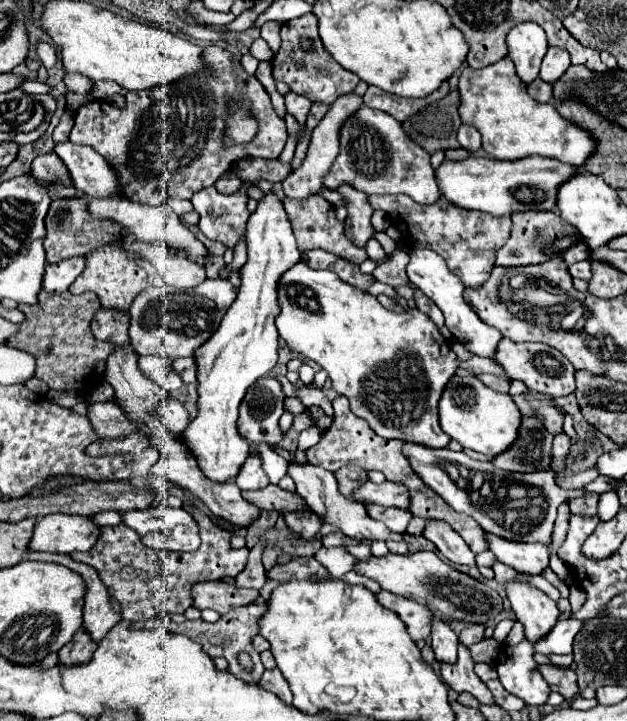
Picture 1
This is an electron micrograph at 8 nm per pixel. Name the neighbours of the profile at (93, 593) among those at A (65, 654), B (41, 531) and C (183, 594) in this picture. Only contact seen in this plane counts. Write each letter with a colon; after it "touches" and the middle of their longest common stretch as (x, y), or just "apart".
A: touches (89, 635)
B: touches (49, 552)
C: touches (100, 580)

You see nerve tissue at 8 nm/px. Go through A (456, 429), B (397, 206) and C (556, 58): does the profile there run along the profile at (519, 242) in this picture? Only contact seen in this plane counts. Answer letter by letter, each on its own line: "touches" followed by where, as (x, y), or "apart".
A: apart
B: touches (501, 247)
C: apart

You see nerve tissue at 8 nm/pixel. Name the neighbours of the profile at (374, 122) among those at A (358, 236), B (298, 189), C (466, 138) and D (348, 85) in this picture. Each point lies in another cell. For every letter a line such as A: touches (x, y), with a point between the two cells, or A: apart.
A: touches (354, 188)
B: touches (338, 144)
C: apart
D: apart

